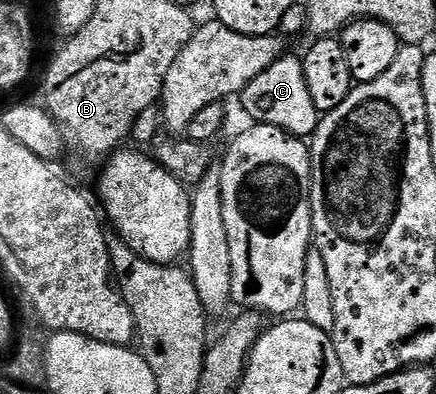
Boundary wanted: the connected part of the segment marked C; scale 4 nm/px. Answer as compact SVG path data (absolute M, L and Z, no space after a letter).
M282 56L262 76L248 82L243 94L239 95L238 102L244 105L246 113L252 117L253 123L262 126L273 126L285 130L295 138L301 140L311 139L320 126L321 110L310 100L310 88L306 84L304 64L299 57L288 58Z

